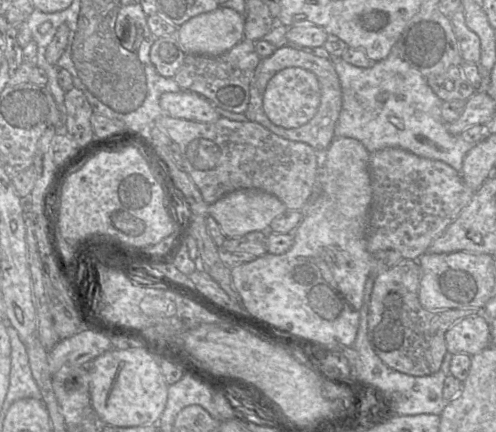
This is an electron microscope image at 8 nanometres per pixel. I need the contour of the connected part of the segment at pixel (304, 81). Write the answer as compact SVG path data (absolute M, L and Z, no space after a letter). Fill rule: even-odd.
M288 67L269 80L263 93L263 110L273 124L285 129L298 128L314 117L320 98L320 85L314 73L304 68Z

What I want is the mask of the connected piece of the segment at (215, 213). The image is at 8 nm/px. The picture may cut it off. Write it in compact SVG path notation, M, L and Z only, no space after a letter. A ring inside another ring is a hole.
M238 189L208 206L212 217L227 238L240 237L250 232L267 232L271 222L288 208L277 197L258 189Z

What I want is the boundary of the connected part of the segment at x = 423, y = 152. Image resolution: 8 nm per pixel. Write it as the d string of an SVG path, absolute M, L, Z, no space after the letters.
M393 47L389 55L370 67L356 67L341 58L332 58L342 90L342 108L335 125L336 137L348 137L360 141L373 153L377 150L396 147L417 156L442 161L461 172L466 154L473 148L458 135L449 132L441 117L442 100L429 87L425 77L403 59L399 50Z

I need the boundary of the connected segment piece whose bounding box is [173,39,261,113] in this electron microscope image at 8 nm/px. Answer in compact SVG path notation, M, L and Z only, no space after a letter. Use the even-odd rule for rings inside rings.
M243 39L218 56L187 54L173 79L183 90L203 96L216 107L233 113L245 113L250 100L250 85L261 61L255 50L255 42Z

